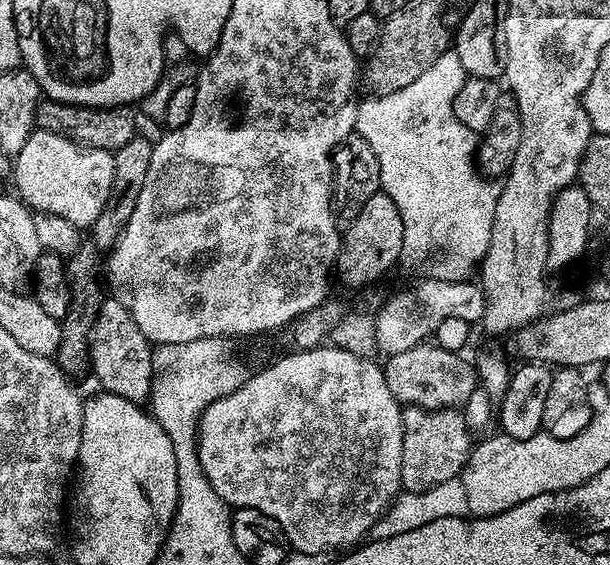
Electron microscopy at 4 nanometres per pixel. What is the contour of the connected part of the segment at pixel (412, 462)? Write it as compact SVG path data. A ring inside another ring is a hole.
M406 407L402 412L402 432L402 491L432 489L461 476L472 450L472 434L461 410L445 407L429 411L423 407Z

